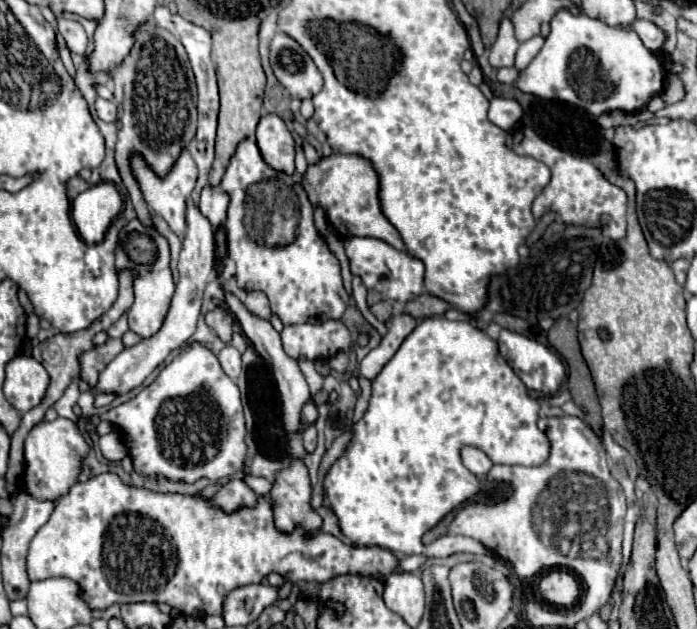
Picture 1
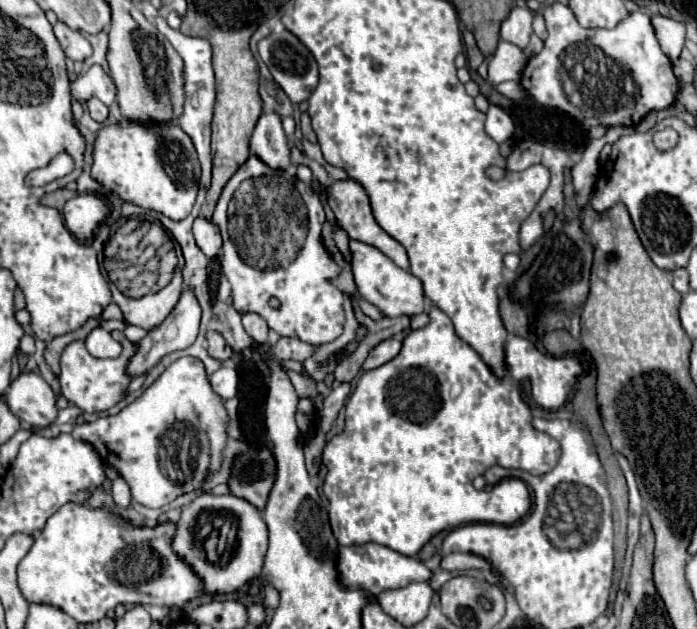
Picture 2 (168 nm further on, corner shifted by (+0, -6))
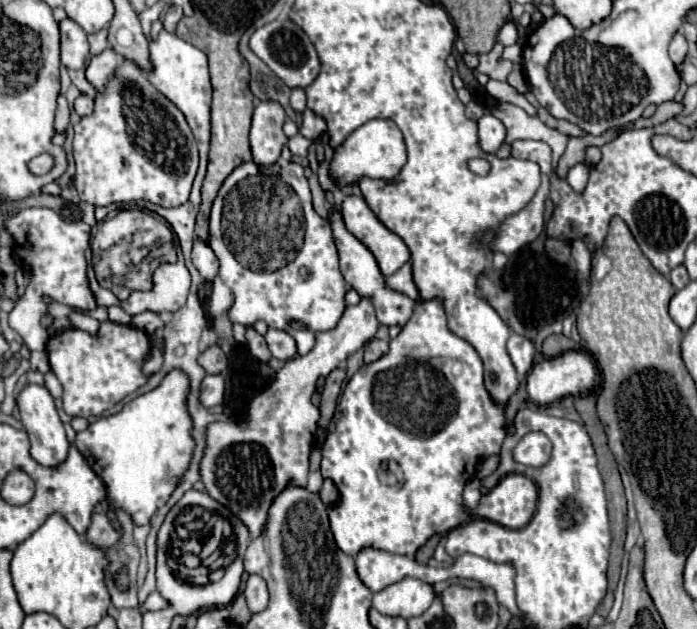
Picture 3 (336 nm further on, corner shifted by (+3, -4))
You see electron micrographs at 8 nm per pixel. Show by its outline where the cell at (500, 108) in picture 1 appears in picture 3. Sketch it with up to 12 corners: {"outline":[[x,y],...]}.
{"outline":[[492,114],[478,120],[478,144],[494,154],[506,138],[506,128]]}

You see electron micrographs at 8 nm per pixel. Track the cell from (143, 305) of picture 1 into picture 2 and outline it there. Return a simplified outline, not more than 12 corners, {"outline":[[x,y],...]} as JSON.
{"outline":[[175,240],[177,271],[159,292],[129,298],[111,284],[127,324],[149,332],[173,310],[183,290],[185,261]]}

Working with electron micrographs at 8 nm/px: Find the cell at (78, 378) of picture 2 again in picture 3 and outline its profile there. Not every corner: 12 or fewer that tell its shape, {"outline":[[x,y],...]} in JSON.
{"outline":[[104,320],[48,338],[68,416],[100,416],[148,380],[150,336]]}

